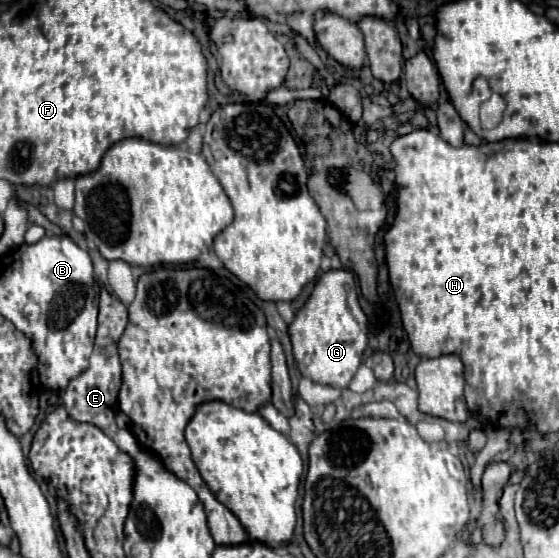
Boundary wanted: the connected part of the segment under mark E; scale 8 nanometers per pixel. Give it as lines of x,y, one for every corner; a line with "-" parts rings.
106,290
100,292
100,314
98,314
98,332
94,342
94,352
90,356
90,366
80,376
72,378
68,388
62,394
64,408
68,410
70,418
78,422
88,422
98,426
100,430
108,432
114,424
114,416
118,412
118,390
122,384
122,368
118,358
118,340
128,324
128,308

